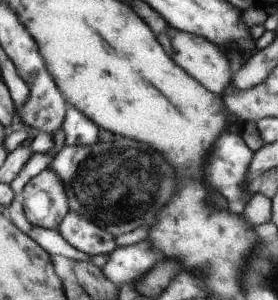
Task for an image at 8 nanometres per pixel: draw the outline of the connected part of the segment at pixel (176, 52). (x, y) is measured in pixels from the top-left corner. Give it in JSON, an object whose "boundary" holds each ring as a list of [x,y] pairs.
{"boundary":[[[176,31],[171,36],[170,58],[207,90],[221,96],[233,78],[234,66],[226,51],[199,35]]]}

